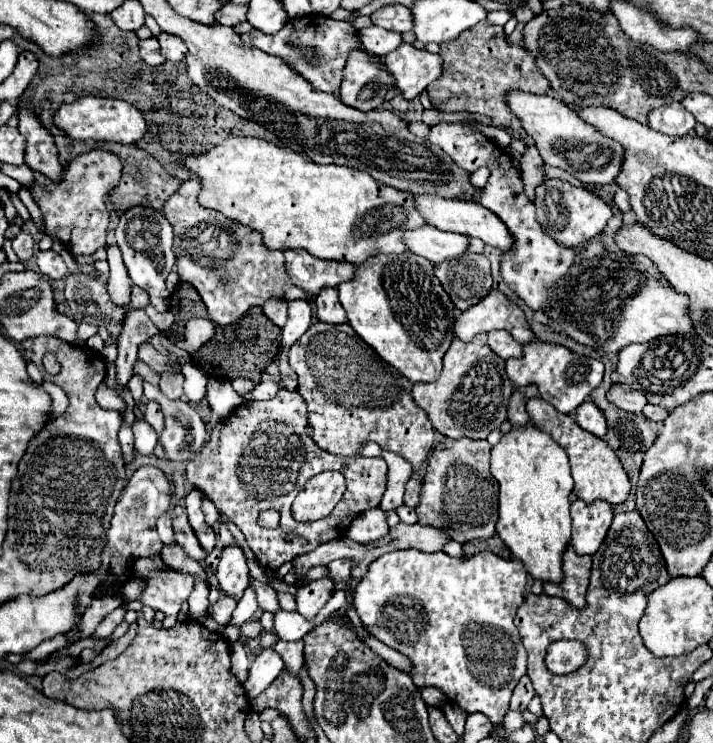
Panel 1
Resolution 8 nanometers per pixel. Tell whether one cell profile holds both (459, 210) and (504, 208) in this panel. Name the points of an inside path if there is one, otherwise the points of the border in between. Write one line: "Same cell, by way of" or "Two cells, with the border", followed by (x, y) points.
Two cells, with the border (474, 199), (475, 202), (480, 203), (480, 205), (493, 211), (500, 217), (503, 224), (506, 224), (506, 227), (508, 227), (513, 235)

